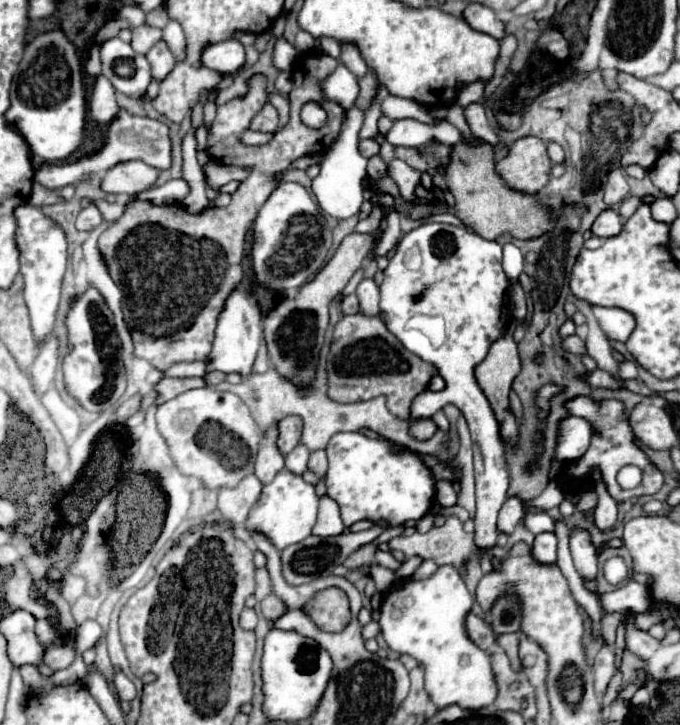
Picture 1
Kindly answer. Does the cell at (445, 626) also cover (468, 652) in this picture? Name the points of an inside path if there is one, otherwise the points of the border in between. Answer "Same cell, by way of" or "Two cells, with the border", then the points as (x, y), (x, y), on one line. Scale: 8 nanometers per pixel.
Same cell, by way of (457, 639)

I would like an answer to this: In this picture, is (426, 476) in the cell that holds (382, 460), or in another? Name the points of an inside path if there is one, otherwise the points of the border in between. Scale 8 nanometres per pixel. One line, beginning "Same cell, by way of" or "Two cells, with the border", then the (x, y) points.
Same cell, by way of (425, 477)

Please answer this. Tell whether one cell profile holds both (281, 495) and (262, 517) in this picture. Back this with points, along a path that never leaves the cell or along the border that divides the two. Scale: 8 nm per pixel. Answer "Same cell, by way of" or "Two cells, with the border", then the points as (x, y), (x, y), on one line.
Same cell, by way of (271, 505)

